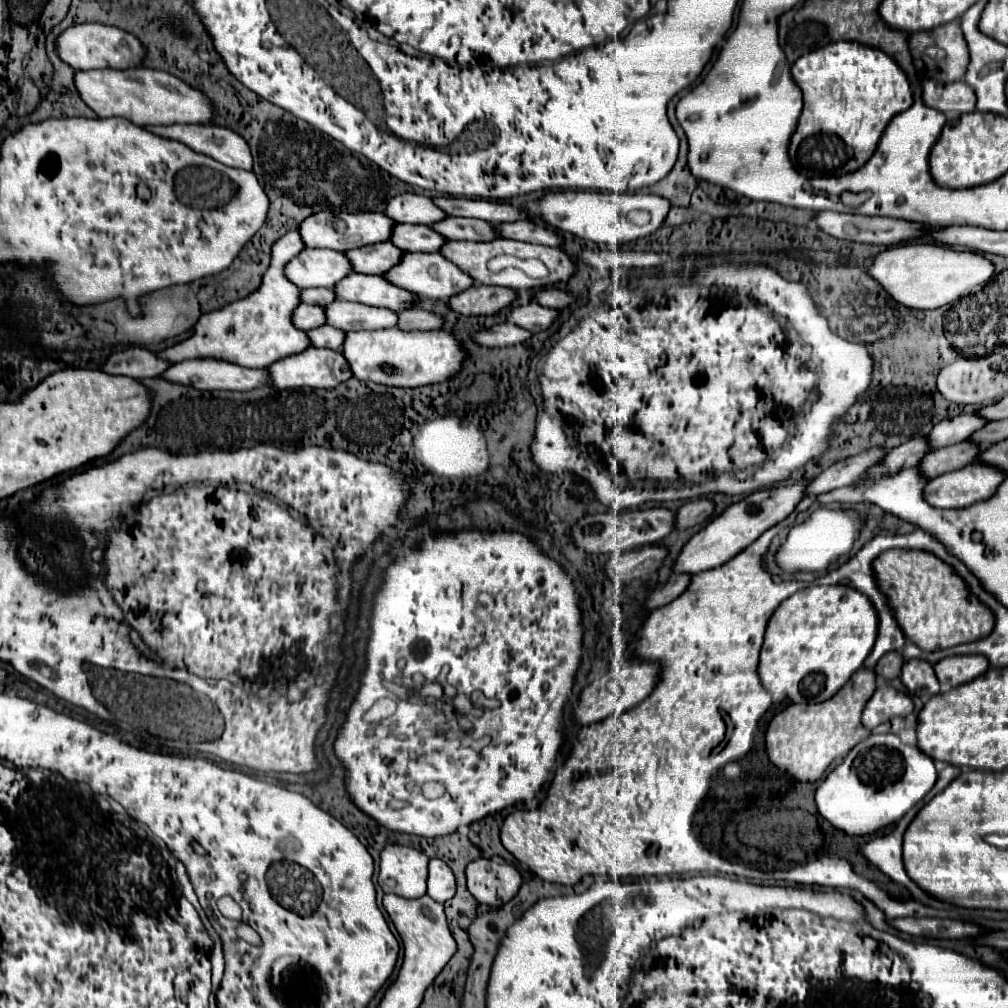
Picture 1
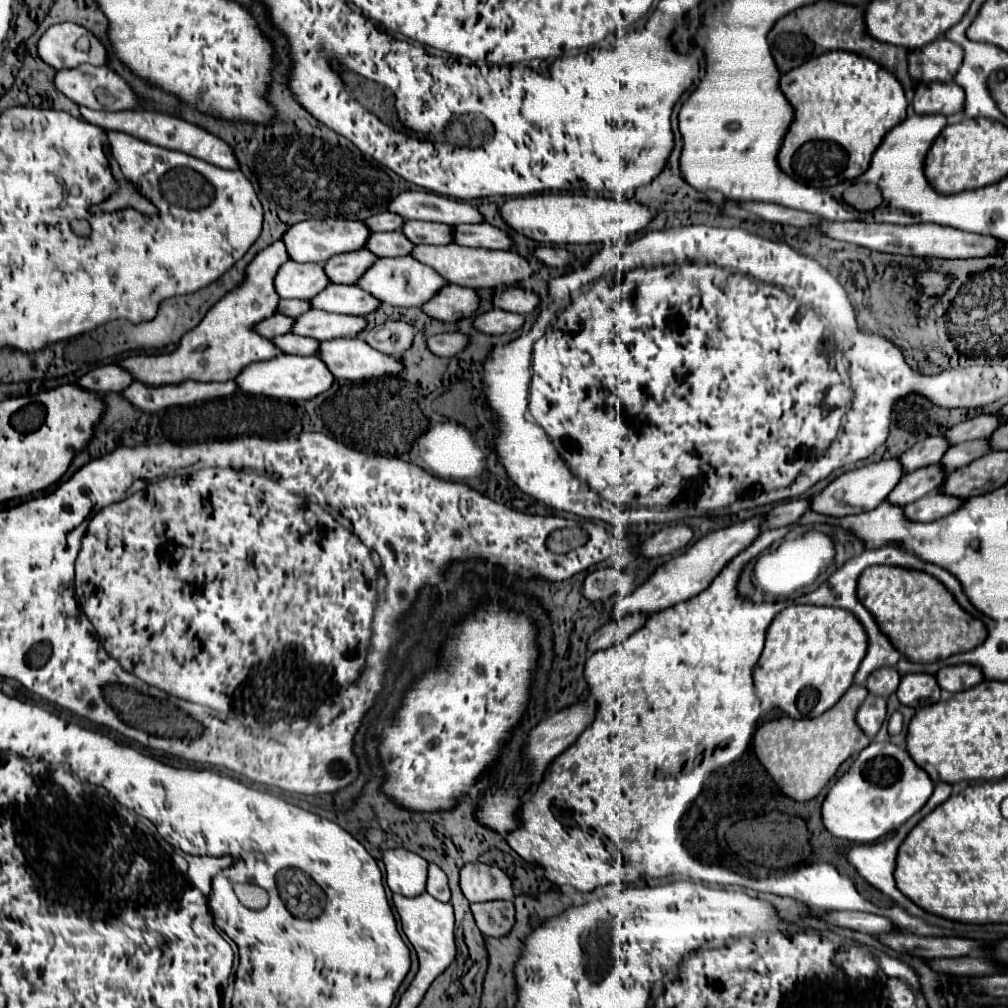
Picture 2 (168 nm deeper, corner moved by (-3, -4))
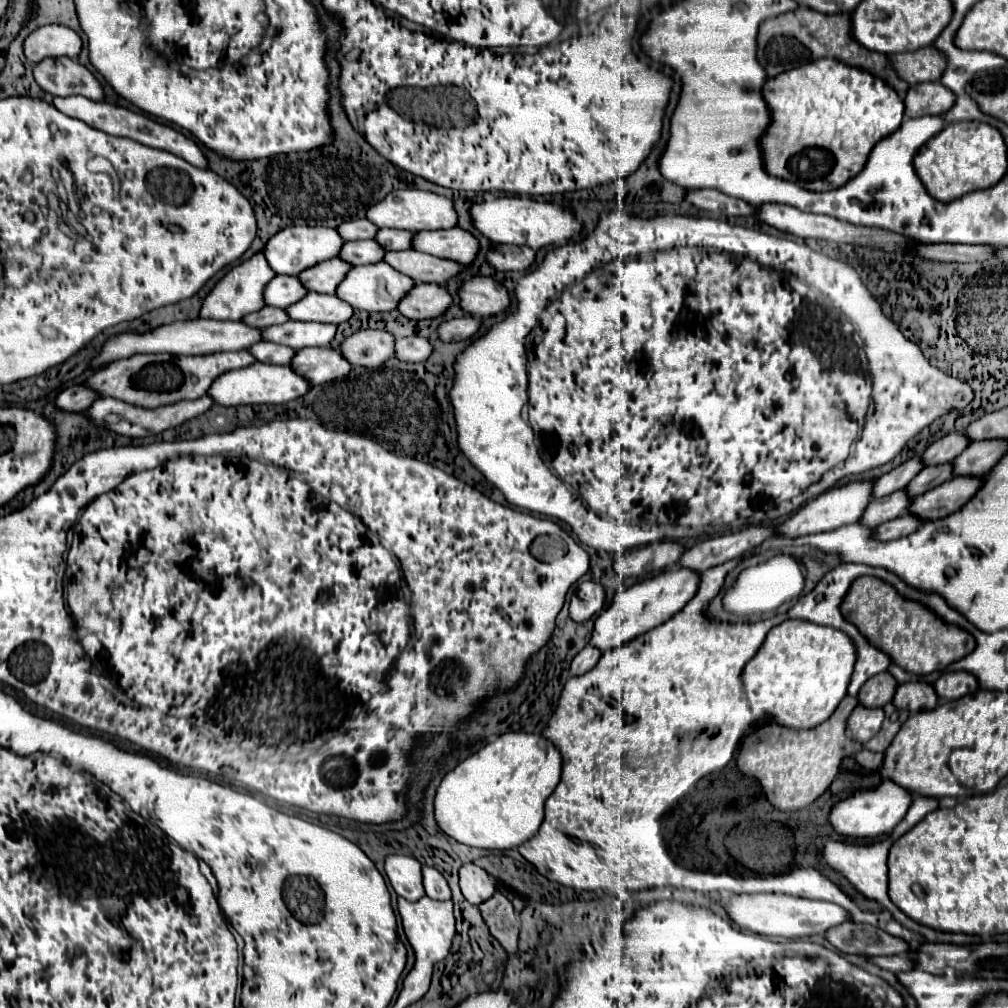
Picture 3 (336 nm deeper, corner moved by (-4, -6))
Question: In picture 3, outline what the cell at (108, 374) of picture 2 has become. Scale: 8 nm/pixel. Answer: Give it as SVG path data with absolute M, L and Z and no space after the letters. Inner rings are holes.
M74 385L70 389L64 389L60 391L60 395L56 397L54 405L56 409L62 409L62 411L68 411L68 413L82 413L86 411L92 401L96 401L98 397L94 393L88 393L82 385Z

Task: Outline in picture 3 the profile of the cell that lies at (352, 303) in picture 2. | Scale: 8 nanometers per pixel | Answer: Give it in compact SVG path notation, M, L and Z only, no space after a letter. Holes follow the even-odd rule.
M306 293L302 301L290 305L286 309L292 321L316 321L316 323L332 323L340 325L352 317L352 307L344 305L336 295L320 295Z

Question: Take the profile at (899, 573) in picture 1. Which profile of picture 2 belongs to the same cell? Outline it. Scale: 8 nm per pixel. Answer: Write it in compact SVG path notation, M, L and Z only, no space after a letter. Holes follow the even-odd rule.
M873 565L859 577L857 595L889 641L913 663L933 663L975 649L987 639L987 627L959 607L951 591L935 577L905 567Z

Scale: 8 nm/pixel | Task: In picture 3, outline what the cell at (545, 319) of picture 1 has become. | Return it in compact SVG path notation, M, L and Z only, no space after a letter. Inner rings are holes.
M460 317L460 319L450 319L442 321L438 325L438 339L442 341L464 341L472 339L480 331L480 319L474 317Z

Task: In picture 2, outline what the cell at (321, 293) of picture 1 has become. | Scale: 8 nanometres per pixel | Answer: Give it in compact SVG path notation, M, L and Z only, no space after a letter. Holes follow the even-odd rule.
M281 299L279 301L279 313L289 317L299 317L311 309L311 303L307 299Z

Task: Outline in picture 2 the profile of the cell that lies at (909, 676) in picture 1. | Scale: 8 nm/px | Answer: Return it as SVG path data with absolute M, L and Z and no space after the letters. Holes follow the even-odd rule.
M909 673L901 677L901 685L897 689L897 697L903 705L921 709L939 701L941 689L933 675L929 673Z

